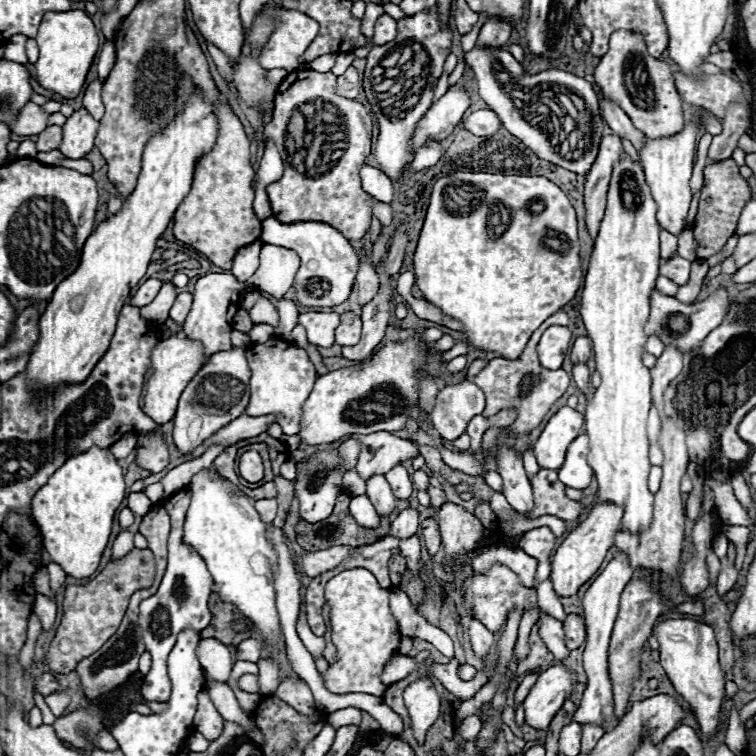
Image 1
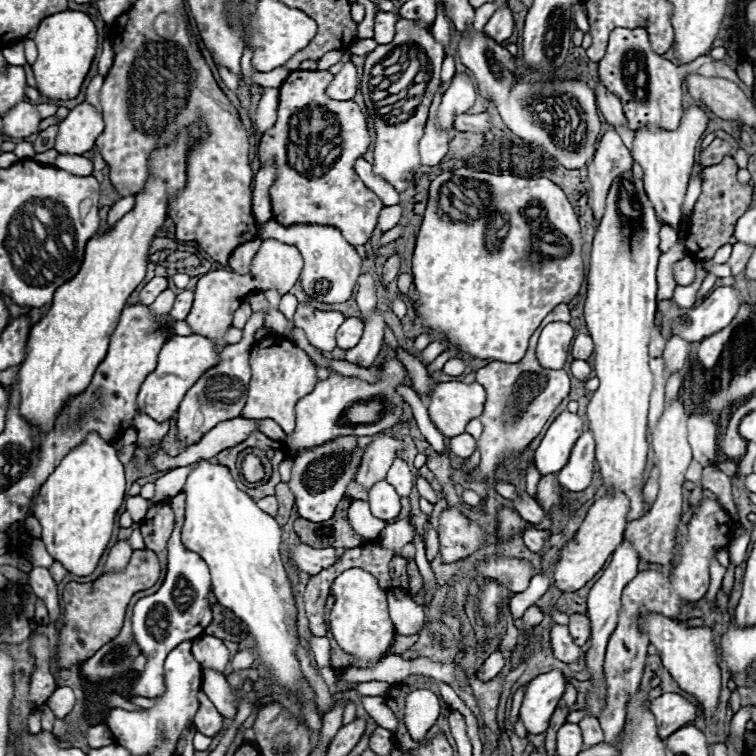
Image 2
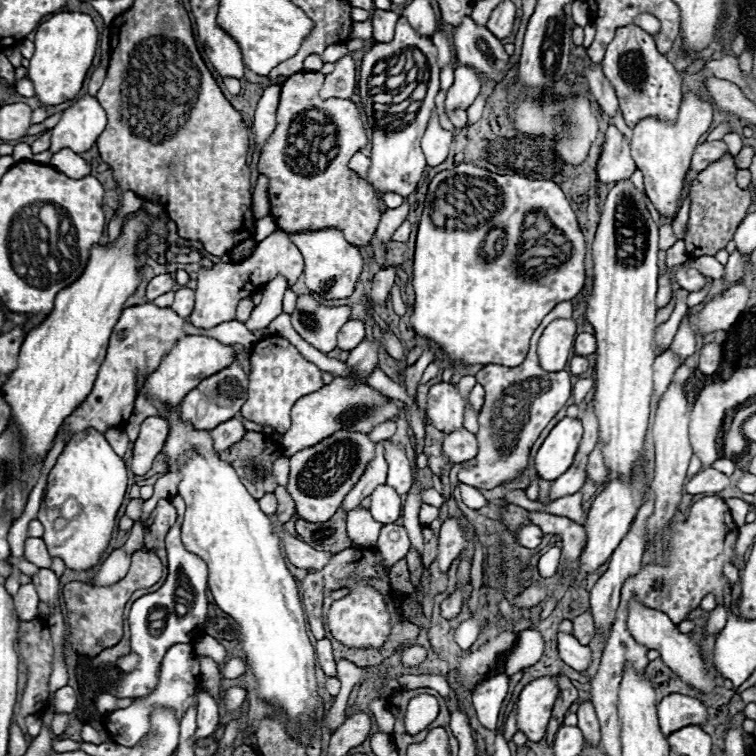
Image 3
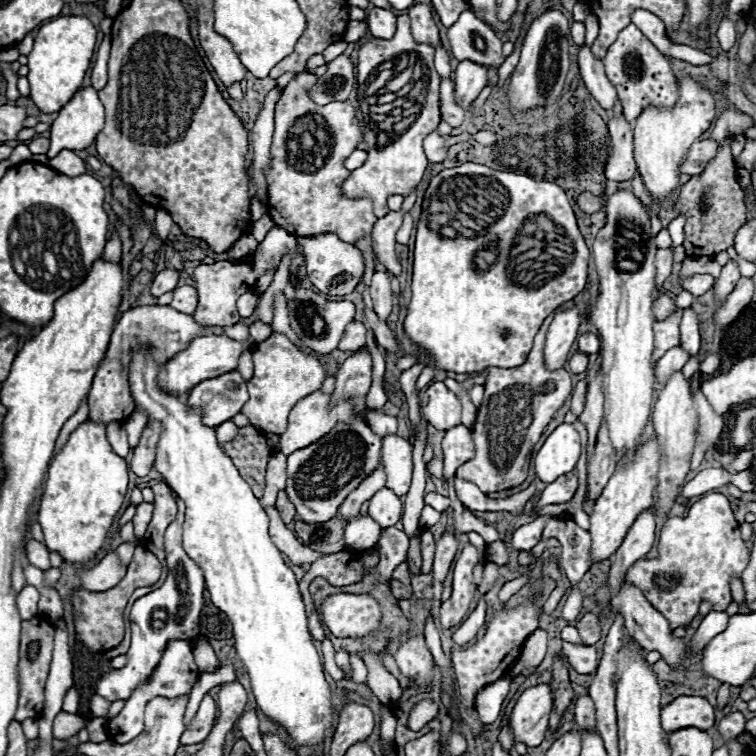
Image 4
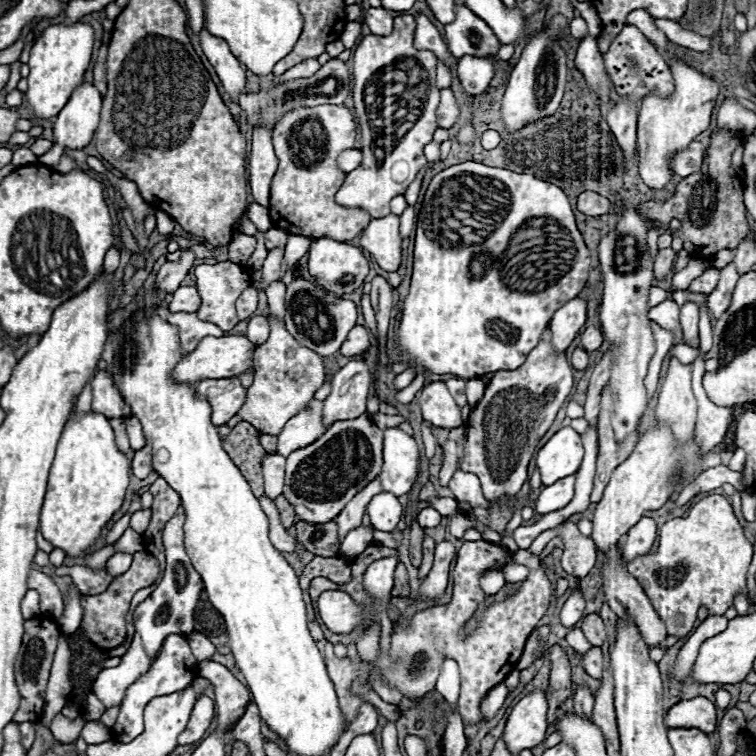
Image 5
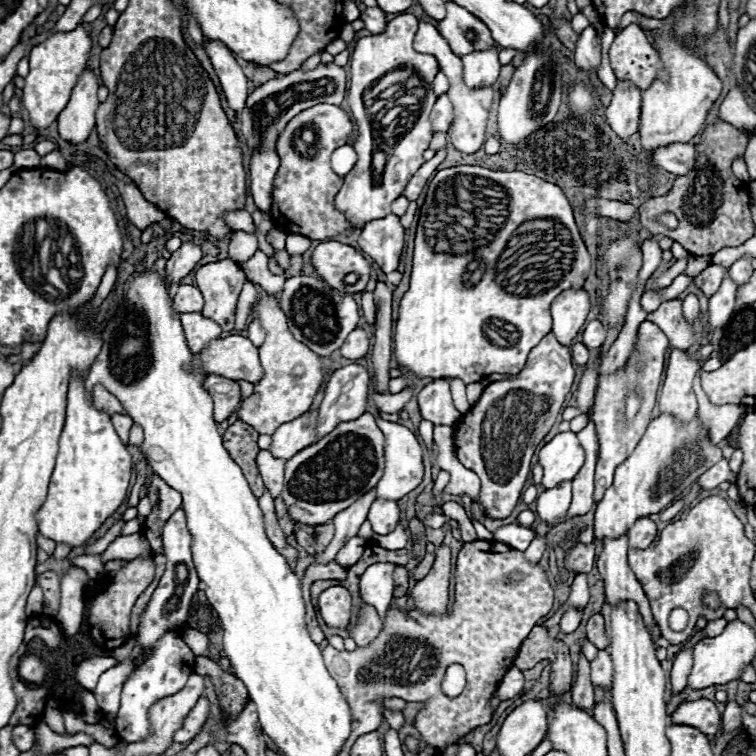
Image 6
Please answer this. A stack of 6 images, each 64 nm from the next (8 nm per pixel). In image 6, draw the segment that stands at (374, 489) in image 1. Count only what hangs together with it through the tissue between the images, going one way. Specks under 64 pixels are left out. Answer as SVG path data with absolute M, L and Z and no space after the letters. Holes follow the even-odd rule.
M376 500L368 512L368 520L372 524L372 530L380 536L390 534L400 518L400 508L396 502L384 502L384 500Z

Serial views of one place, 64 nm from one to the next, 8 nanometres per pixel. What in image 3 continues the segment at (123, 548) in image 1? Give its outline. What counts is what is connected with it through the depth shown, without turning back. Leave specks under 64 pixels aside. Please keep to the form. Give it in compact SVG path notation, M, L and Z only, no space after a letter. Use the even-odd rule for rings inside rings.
M118 548L118 550L110 552L110 556L100 564L100 570L92 576L90 584L92 586L116 584L118 580L122 580L122 576L126 576L128 568L130 568L130 556Z

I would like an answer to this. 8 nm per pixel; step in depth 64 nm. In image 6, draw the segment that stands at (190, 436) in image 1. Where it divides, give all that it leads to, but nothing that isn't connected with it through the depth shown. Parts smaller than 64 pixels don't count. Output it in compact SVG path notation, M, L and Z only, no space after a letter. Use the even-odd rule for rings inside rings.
M208 374L204 388L214 400L214 420L226 420L240 402L240 386L236 380L228 380L218 374Z

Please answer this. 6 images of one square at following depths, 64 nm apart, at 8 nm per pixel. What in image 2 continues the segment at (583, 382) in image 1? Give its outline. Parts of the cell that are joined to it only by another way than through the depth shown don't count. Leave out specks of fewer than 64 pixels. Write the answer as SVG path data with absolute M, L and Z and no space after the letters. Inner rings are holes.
M574 360L572 362L572 376L574 378L578 378L582 382L588 378L588 374L590 374L590 366L586 360Z

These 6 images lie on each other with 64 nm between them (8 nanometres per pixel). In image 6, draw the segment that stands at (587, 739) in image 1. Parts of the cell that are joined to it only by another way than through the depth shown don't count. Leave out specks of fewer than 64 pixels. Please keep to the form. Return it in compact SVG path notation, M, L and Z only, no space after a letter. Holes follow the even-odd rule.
M580 652L580 660L578 660L578 674L572 684L572 700L576 706L580 706L584 710L592 710L592 706L596 704L594 686L590 682L590 662L584 658L582 652Z

